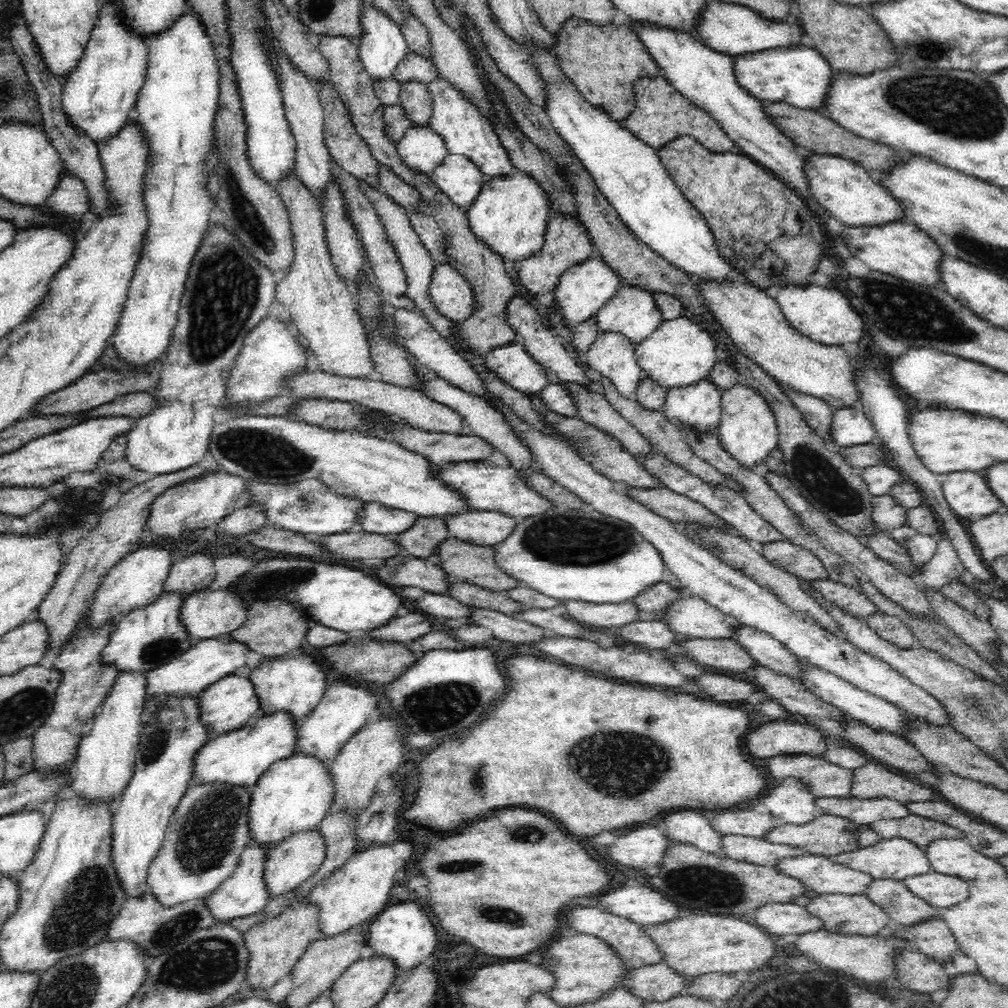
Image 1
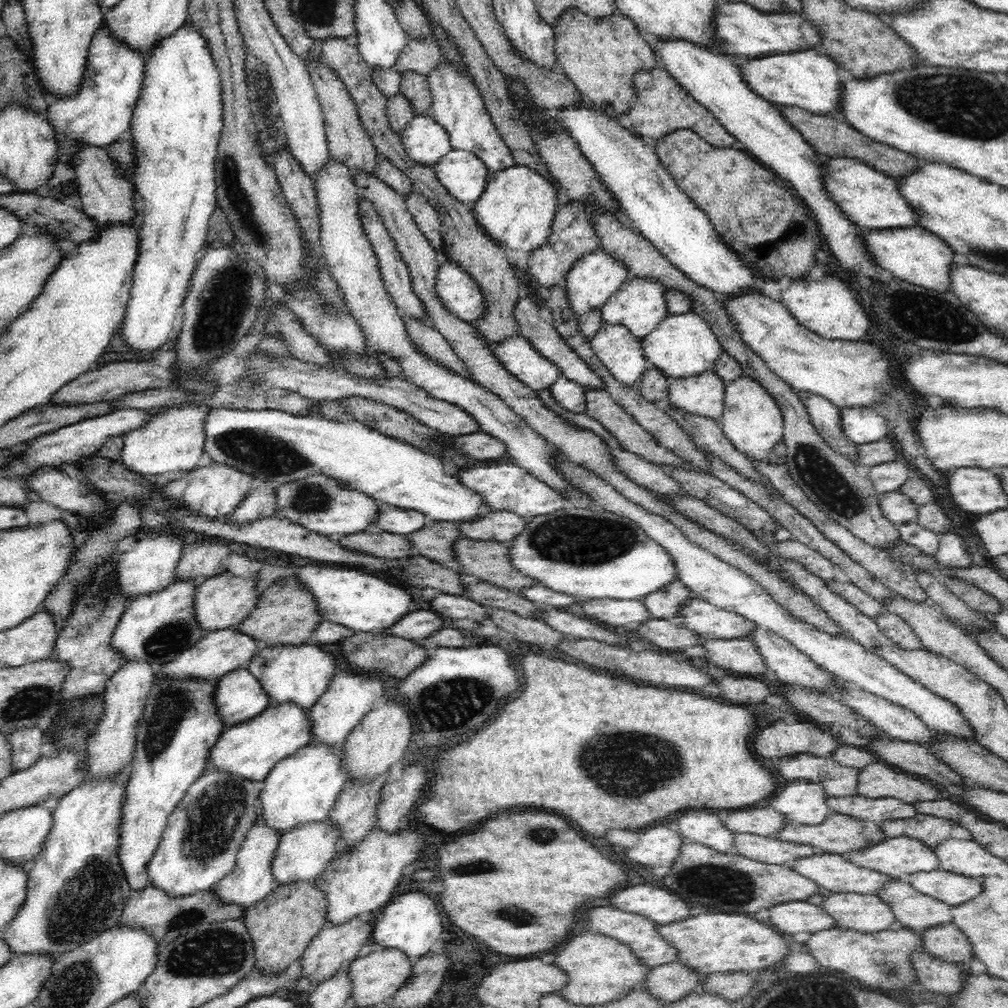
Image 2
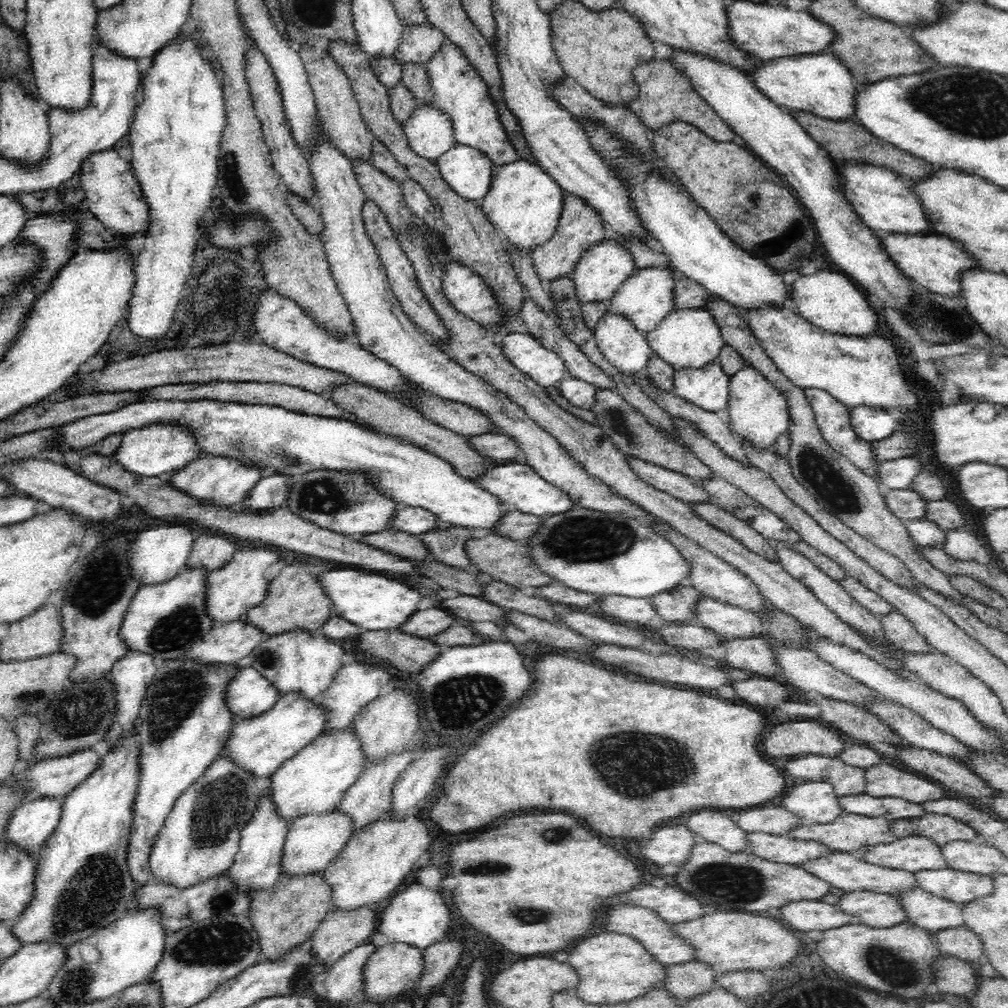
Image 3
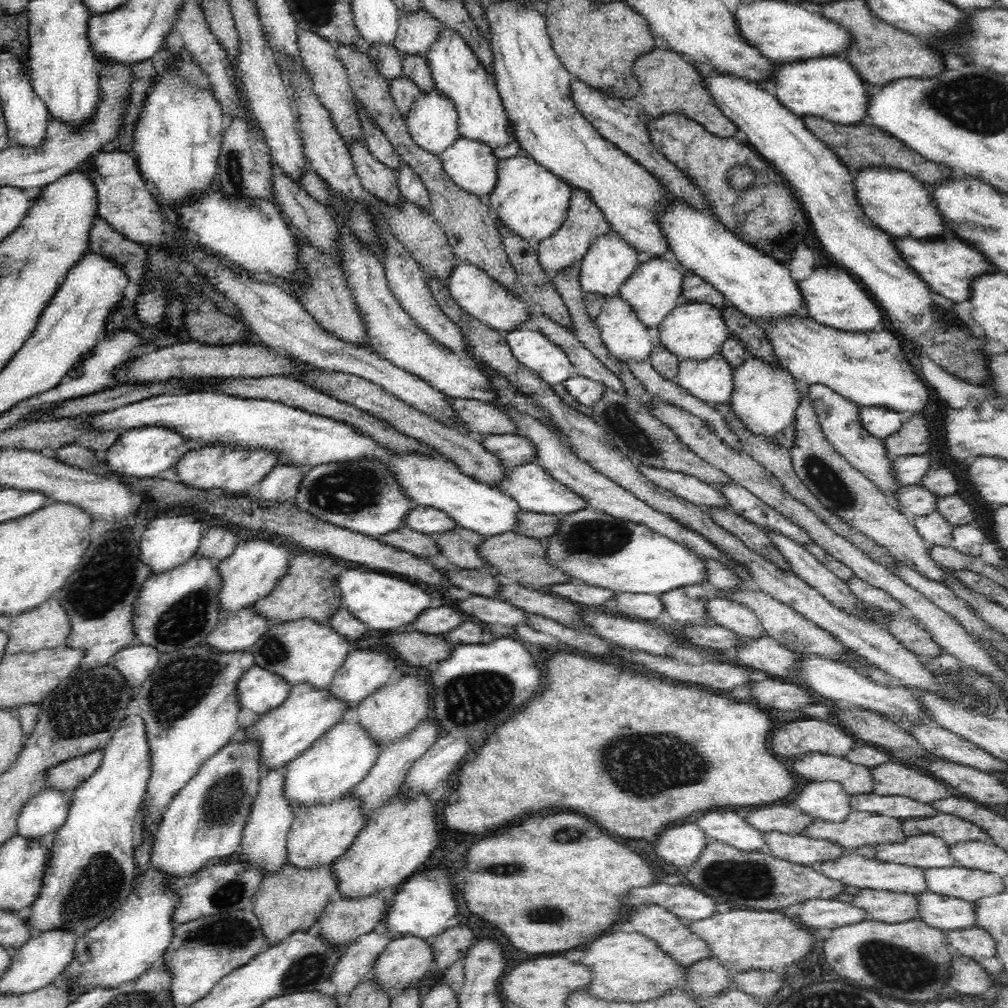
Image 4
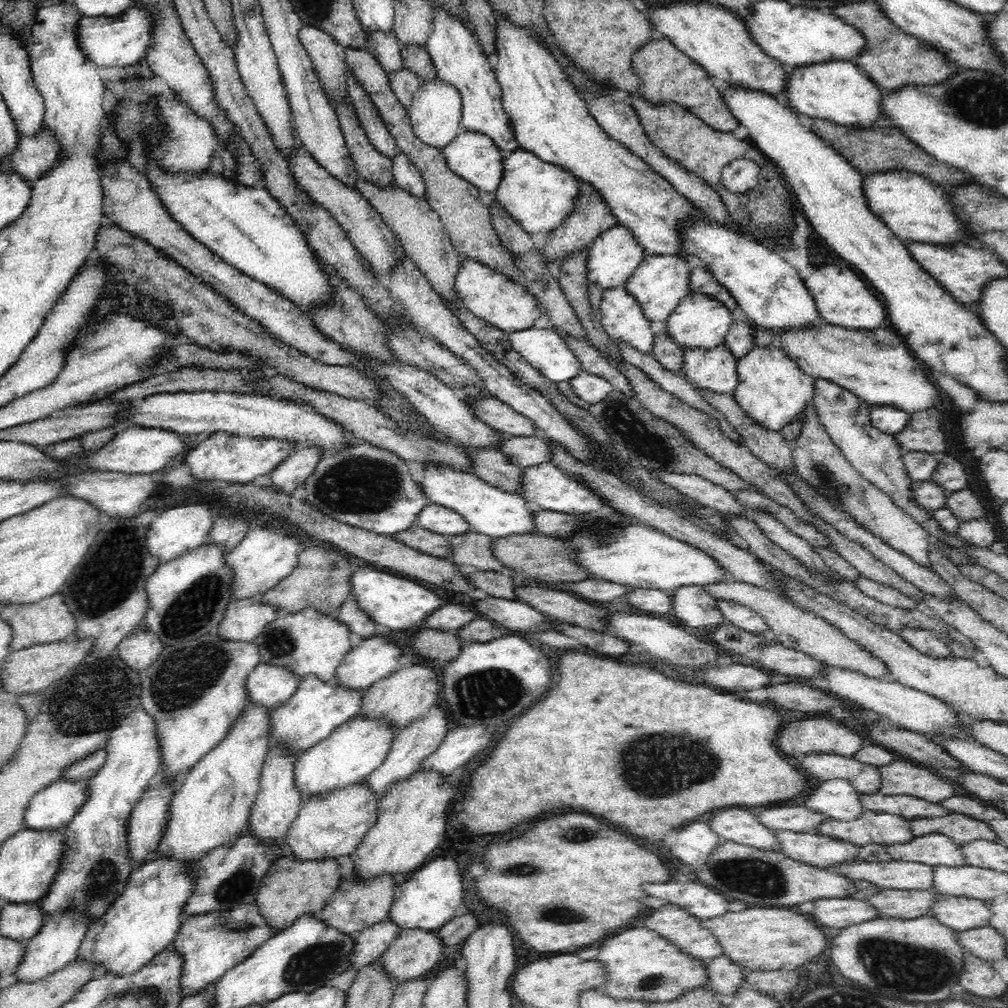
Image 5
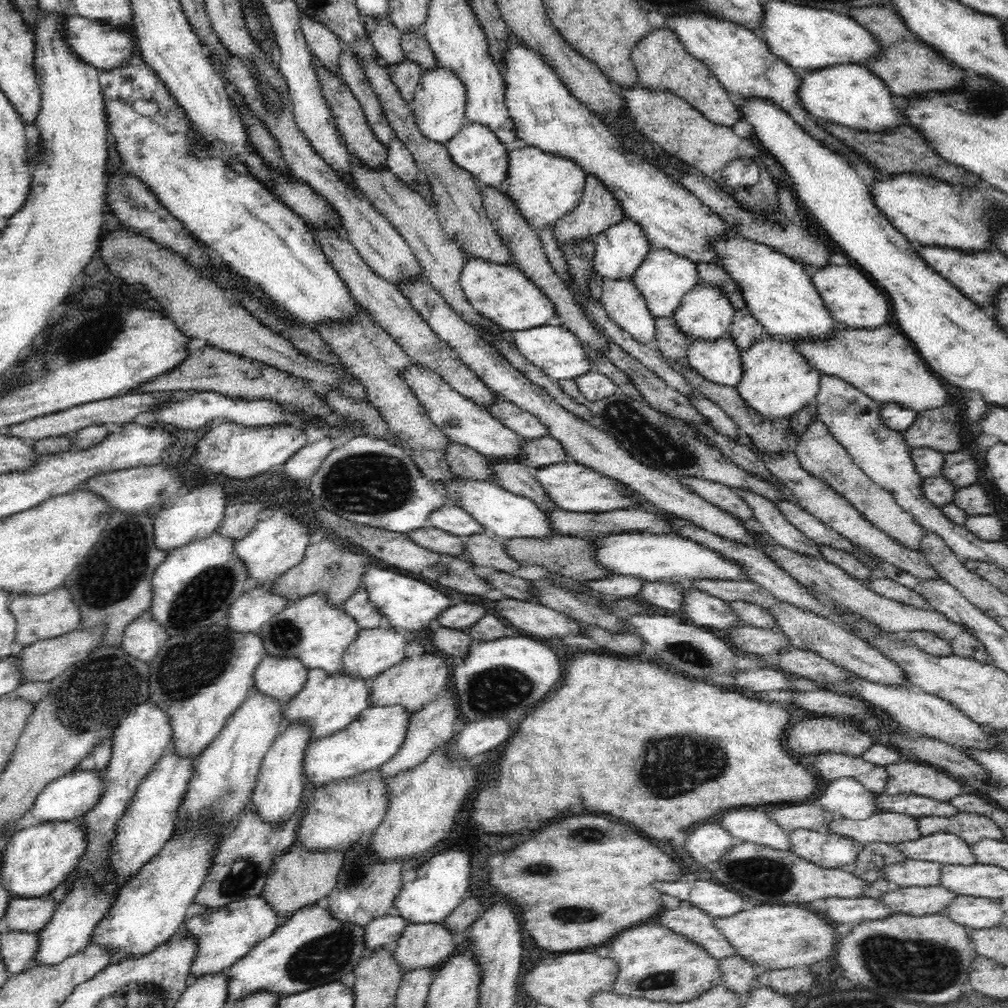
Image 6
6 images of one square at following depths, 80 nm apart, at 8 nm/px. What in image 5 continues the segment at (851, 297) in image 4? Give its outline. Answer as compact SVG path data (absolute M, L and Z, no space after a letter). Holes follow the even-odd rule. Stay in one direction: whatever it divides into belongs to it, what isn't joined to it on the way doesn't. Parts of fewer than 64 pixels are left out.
M822 266L805 279L805 284L816 300L818 311L826 323L841 328L868 331L878 329L886 320L882 300L878 300L874 292L864 284L864 279L860 280L852 270L838 266Z

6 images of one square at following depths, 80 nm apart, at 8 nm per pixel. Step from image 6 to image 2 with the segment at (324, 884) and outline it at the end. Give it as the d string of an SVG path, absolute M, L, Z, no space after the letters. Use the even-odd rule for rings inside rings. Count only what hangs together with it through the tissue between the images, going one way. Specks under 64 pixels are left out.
M316 879L277 884L268 896L264 896L258 904L252 904L242 918L253 940L254 969L276 973L288 968L294 960L303 956L308 943L322 930L327 922L326 915L326 895L317 887Z

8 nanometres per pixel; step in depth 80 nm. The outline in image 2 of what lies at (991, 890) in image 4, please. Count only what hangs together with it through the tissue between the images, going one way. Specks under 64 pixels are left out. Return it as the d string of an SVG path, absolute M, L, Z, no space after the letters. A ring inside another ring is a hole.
M940 868L932 872L915 872L905 879L918 892L952 907L972 900L983 889L983 877L962 876Z

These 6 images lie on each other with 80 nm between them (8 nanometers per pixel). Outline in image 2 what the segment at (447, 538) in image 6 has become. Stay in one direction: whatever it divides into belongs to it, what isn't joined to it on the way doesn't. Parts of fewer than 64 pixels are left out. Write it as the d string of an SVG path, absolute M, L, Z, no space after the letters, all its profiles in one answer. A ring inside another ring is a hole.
M364 531L343 535L337 542L354 552L364 552L368 556L390 559L402 559L416 555L407 535L392 534L382 531Z

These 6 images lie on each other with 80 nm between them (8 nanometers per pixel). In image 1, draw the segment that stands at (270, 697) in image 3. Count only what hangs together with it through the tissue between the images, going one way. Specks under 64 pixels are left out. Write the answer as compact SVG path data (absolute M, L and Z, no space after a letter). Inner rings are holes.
M235 674L224 676L214 685L208 686L200 696L201 708L203 708L201 711L203 712L202 719L210 727L210 740L214 740L216 736L221 736L223 733L230 732L231 729L242 728L244 725L251 723L261 712L261 698L257 696L257 690L254 689L253 682L250 681L250 678L236 676Z

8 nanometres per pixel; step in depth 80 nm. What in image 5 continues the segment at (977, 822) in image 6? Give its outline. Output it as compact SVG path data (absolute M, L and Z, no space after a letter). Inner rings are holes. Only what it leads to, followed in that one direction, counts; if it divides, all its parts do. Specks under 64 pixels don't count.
M950 813L946 816L910 820L910 829L914 837L930 833L942 833L950 836L957 844L963 845L973 840L997 841L997 833L988 821L964 813Z

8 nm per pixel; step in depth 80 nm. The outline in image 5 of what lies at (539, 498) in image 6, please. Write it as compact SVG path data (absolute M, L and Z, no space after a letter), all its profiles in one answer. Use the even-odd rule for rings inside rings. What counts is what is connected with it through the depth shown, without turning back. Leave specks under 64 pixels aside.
M458 445L467 452L469 460L471 460L471 466L474 469L472 475L493 485L494 488L519 494L523 468L512 464L504 451L479 450L479 448Z

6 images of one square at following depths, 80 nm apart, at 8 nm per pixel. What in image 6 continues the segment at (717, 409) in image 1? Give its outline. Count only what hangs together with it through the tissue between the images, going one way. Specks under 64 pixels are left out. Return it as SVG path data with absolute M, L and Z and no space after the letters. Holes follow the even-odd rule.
M730 334L716 341L694 340L688 347L686 363L706 380L737 386L742 378L741 350Z

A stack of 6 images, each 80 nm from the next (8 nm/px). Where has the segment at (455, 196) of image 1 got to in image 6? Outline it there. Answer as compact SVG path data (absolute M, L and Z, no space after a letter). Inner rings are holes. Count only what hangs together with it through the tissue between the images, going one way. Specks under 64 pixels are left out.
M470 122L464 124L458 134L454 135L446 144L450 158L469 172L475 180L481 184L492 188L502 188L507 179L507 172L509 167L509 153L504 149L504 144L498 137L485 125Z

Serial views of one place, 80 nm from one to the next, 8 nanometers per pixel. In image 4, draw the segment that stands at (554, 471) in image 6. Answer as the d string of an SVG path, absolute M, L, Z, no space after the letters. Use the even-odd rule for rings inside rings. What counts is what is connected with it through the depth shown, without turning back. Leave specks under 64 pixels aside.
M537 462L506 467L506 478L495 487L500 492L504 492L506 496L512 496L519 504L521 512L567 515L588 507L587 502L581 496L572 492L565 484L556 481L554 477L550 477L550 473L546 473L546 469Z

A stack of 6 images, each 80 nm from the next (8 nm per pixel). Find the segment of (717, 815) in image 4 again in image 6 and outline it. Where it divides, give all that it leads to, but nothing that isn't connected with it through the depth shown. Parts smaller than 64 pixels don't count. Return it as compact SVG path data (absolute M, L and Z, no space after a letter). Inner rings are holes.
M732 809L717 822L739 842L761 844L778 850L792 847L790 830L776 824L765 810Z

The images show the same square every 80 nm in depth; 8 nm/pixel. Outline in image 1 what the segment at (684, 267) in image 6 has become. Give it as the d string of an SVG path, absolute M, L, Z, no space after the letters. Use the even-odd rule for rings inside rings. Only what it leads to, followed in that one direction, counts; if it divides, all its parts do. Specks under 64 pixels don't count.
M622 285L610 300L595 314L599 333L616 331L625 334L633 344L640 344L658 329L663 322L660 307L654 297L654 289L640 285Z

